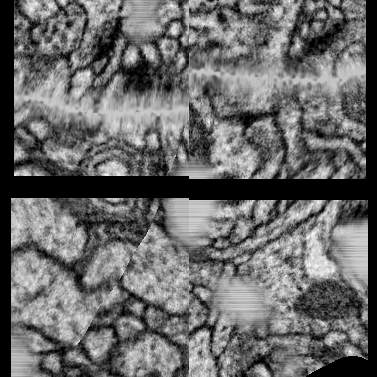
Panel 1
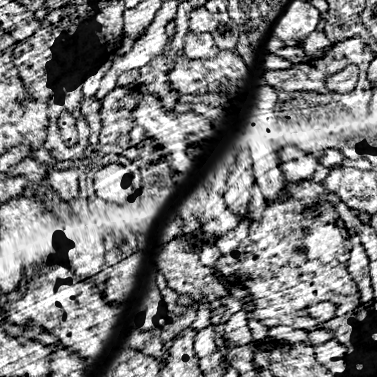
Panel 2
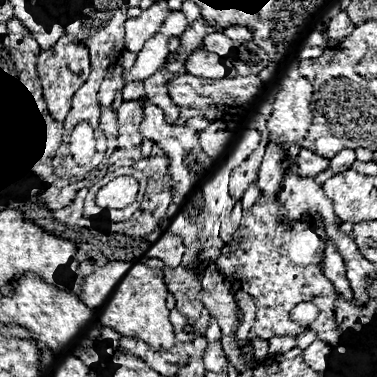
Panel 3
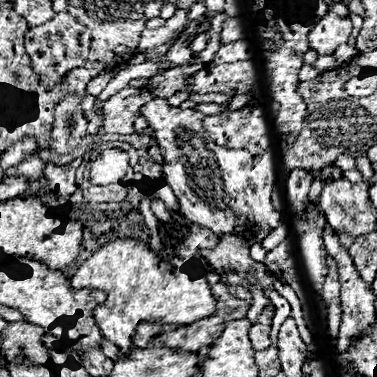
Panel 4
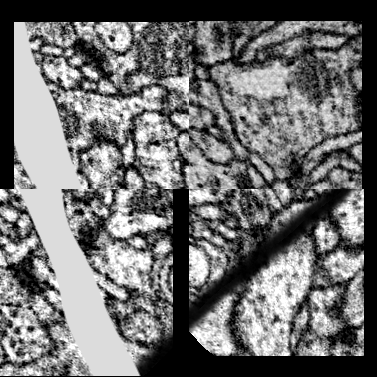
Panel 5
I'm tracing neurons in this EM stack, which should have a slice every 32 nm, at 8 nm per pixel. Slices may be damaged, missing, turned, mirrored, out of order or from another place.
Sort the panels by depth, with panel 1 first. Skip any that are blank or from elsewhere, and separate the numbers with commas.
1, 5, 4, 2, 3

